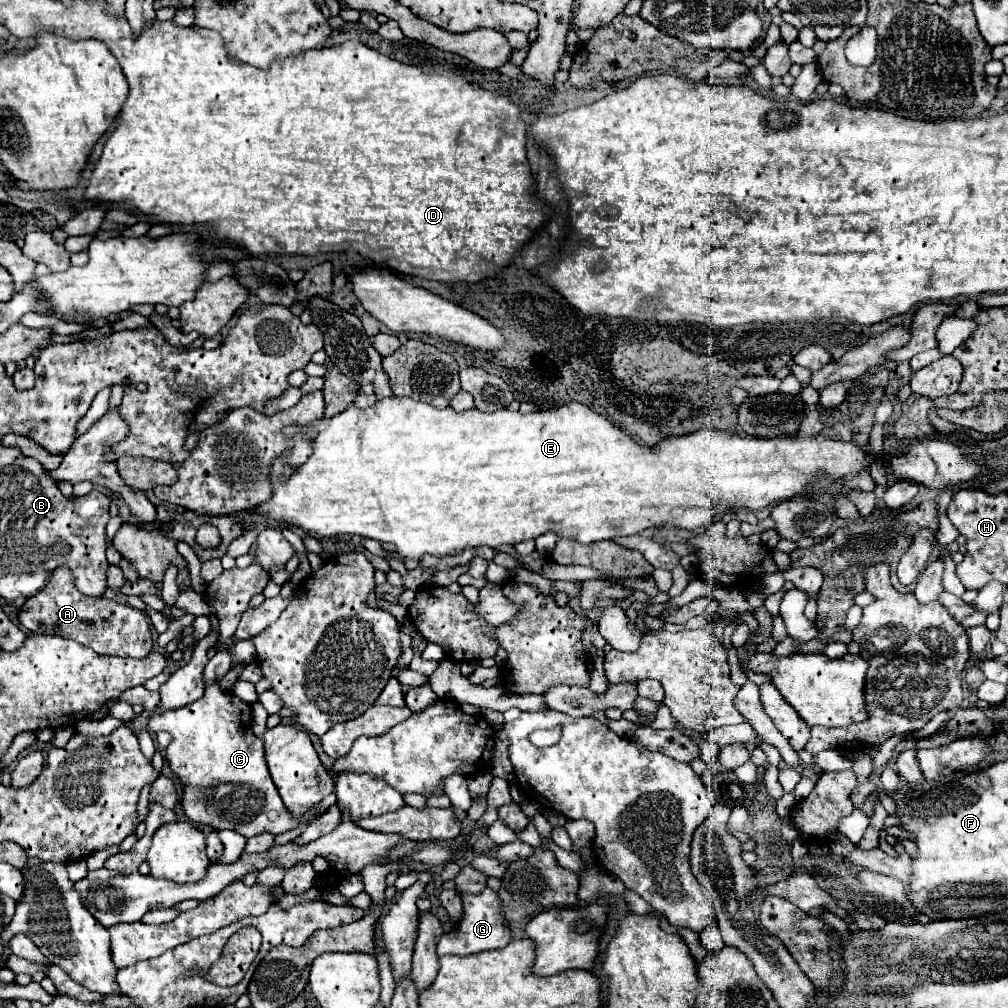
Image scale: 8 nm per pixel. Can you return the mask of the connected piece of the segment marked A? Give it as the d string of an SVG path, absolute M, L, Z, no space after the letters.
M59 566L51 572L43 590L29 598L19 610L19 622L33 634L53 634L67 640L75 640L93 648L97 654L109 656L133 656L143 658L153 650L151 628L147 616L129 604L119 604L103 596L83 596L75 588L75 580L67 566Z

